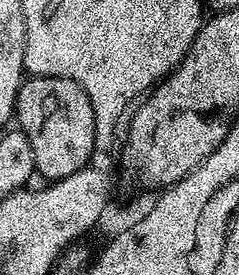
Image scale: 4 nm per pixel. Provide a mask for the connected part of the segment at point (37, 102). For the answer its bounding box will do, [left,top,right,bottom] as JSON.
[16,76,96,180]

